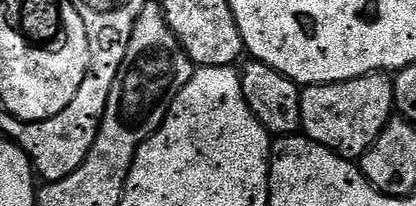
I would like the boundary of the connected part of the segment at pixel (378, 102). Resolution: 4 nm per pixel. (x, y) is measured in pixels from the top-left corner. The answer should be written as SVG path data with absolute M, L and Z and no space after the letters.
M387 74L363 75L341 83L318 83L301 90L303 134L321 143L335 155L359 160L374 145L388 120L394 115L394 89Z

